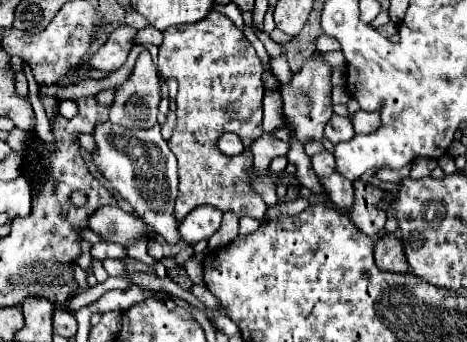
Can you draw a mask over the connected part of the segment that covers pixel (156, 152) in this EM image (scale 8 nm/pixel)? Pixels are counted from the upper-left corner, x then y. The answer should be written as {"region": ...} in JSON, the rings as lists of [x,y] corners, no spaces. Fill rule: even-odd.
{"region":[[[109,121],[99,123],[93,131],[95,151],[91,159],[97,171],[113,185],[113,189],[137,211],[137,215],[167,243],[179,241],[177,221],[173,219],[173,205],[177,199],[177,157],[167,147],[161,135],[161,125],[153,129],[125,129]]]}

